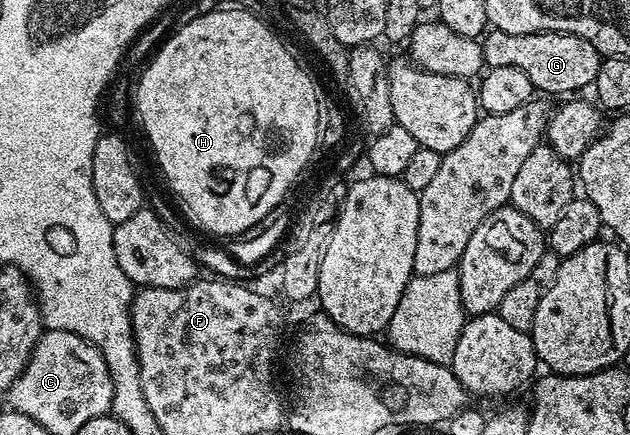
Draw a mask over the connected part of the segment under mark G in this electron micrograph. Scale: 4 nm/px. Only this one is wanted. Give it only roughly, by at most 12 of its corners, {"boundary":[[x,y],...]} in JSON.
{"boundary":[[544,30],[482,39],[488,67],[521,68],[536,91],[588,89],[601,61],[589,40]]}

